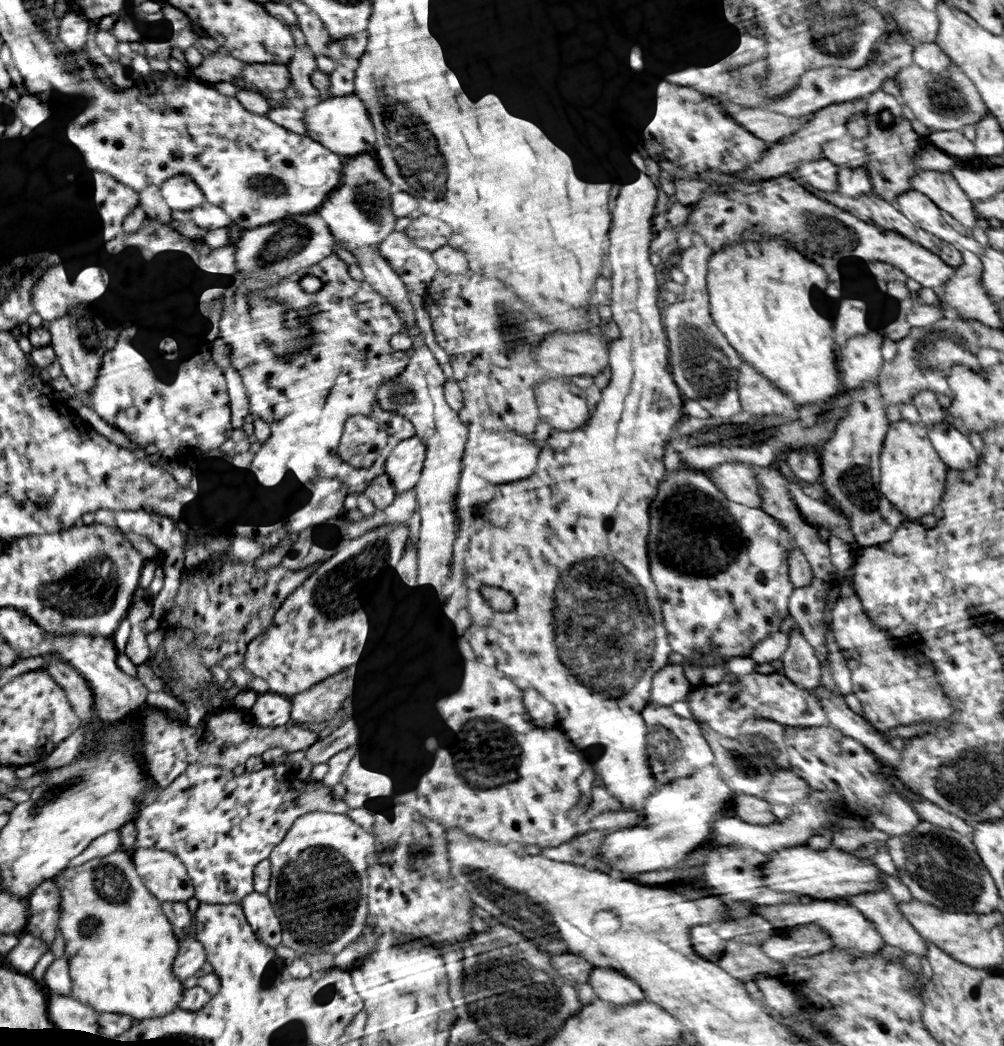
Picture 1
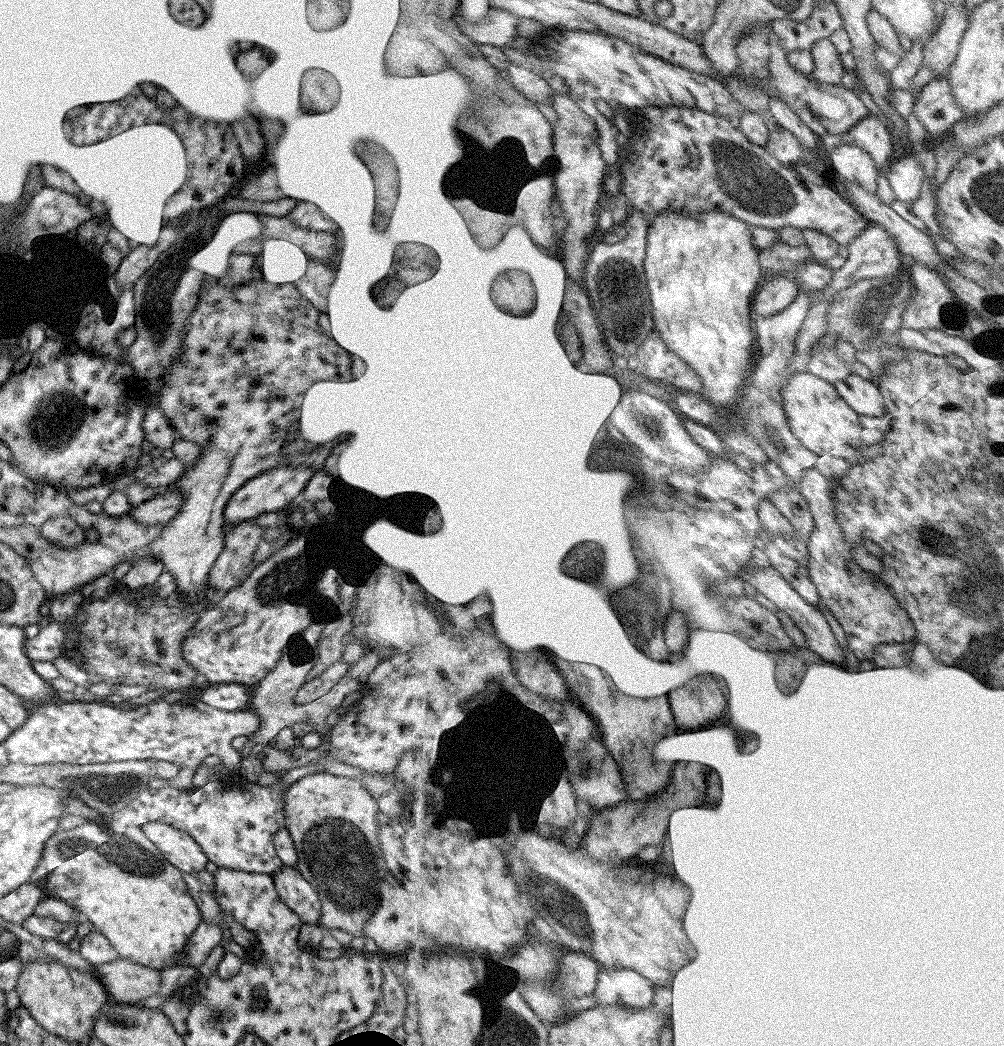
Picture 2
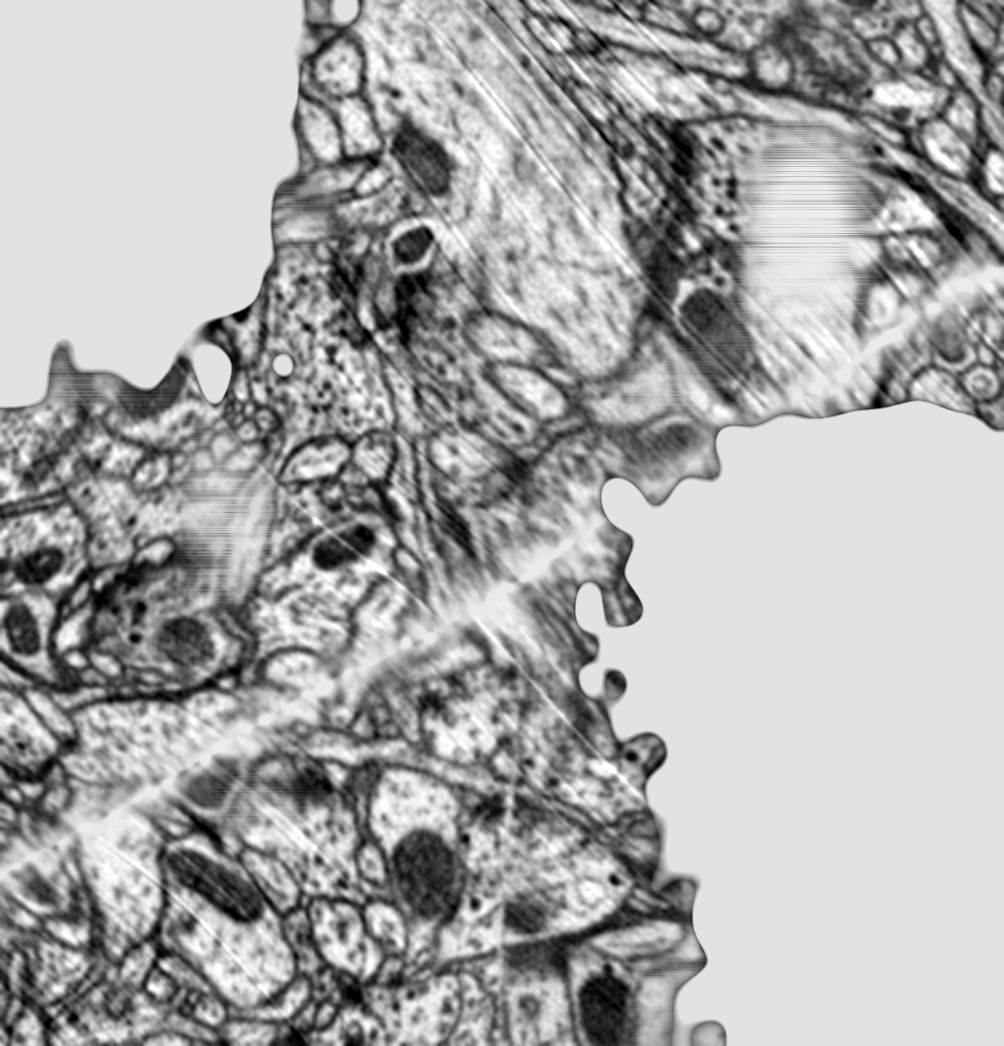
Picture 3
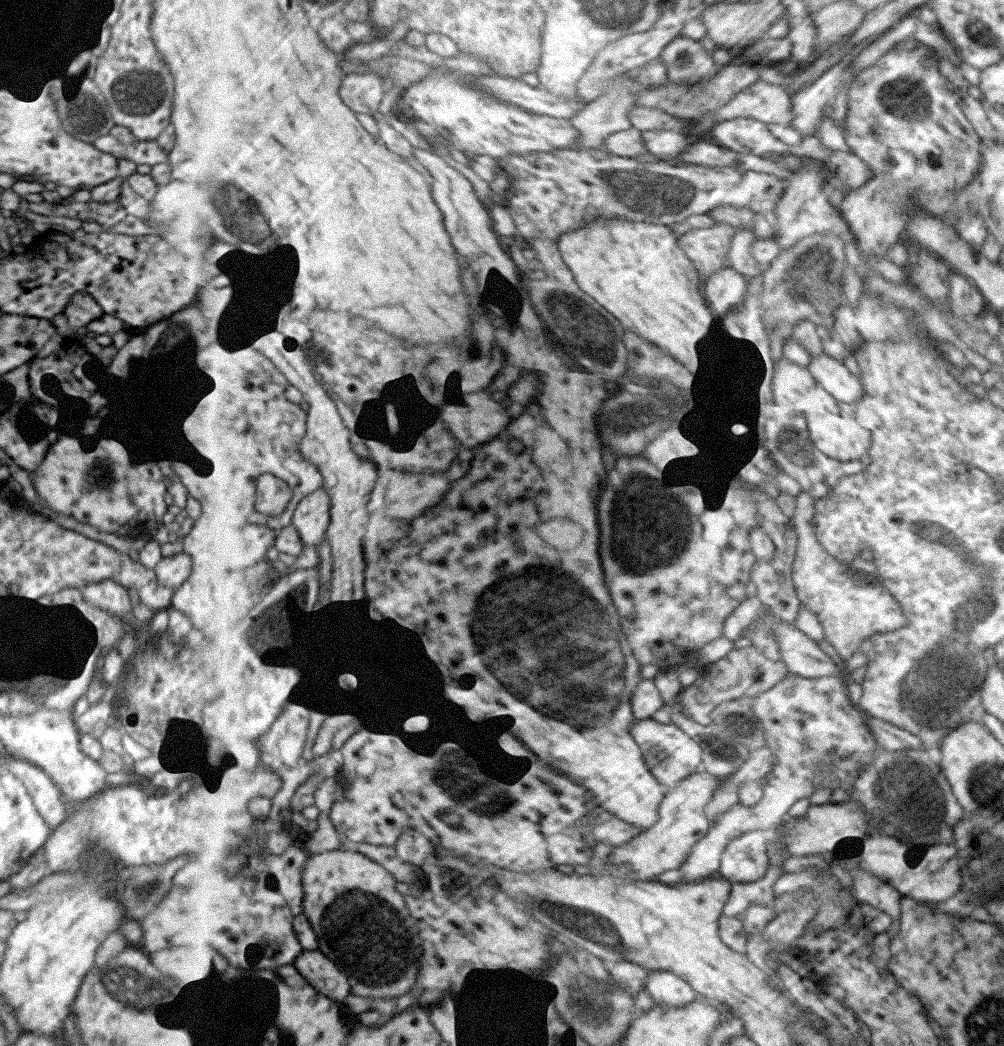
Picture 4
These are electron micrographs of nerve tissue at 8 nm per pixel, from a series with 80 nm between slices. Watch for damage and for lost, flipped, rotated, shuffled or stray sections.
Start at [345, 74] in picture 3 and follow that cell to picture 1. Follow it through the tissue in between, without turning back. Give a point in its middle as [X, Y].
[342, 126]

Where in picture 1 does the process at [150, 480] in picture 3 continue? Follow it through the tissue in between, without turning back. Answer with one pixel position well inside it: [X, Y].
[164, 533]

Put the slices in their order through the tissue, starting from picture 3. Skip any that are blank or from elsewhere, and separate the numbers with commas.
3, 2, 4, 1

